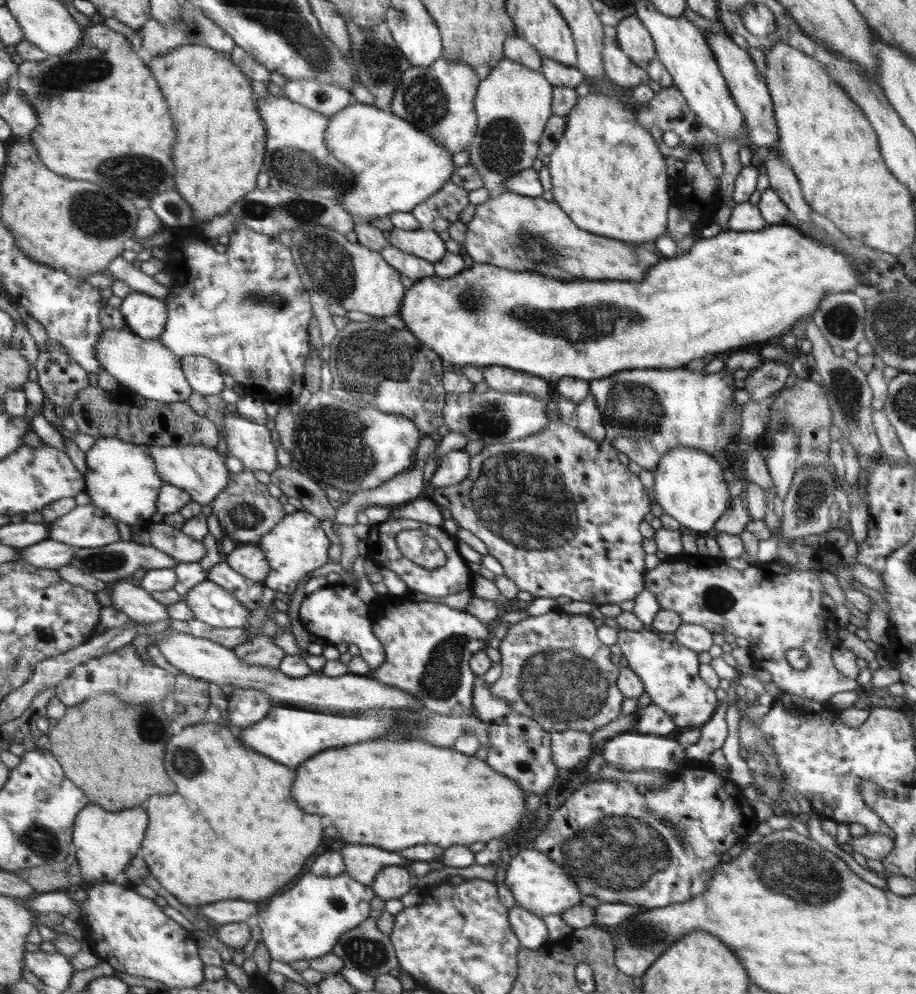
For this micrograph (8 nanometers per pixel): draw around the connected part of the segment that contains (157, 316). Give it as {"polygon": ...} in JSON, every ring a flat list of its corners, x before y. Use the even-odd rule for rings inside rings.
{"polygon":[[134,291,123,298,120,312,126,327,146,340,158,339,167,325,167,306,163,299]]}

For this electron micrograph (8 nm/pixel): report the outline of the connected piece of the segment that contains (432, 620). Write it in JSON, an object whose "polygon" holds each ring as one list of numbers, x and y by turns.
{"polygon":[[384,594,377,595,372,605,372,626,375,635,383,643,386,657,380,668,370,672,373,679,386,683,391,687,400,687,416,697,425,710,443,715,470,716,472,715,472,686,477,674,470,667,470,660,476,653,484,651,488,642,490,630,478,618,464,610,457,610,442,603,414,601,405,597,394,597]]}

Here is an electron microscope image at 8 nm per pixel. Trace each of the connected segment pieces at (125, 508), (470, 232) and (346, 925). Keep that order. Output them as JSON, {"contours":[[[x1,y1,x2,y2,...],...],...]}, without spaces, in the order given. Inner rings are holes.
{"contours":[[[102,437,86,452,85,491,92,504,103,509,116,523,147,526,156,514,158,491,164,485,155,469,155,462,147,447,138,442,124,442,123,439]],[[513,192,502,193,490,197,486,202,476,205,472,220,466,224,466,238,462,243,466,254,475,263,494,265,506,270,530,270,542,274,546,278,554,278,560,282,600,282,606,280,642,282,646,272,652,266,666,260,655,243,630,245,616,239,596,236,587,230,576,226,575,221,564,211,556,201,546,201,541,196,529,197]],[[306,873,300,877,299,881,286,892,286,894,276,895,266,905,264,911,257,913,258,926,261,930,261,940,266,945,270,956,280,962,294,962,295,960,309,960,323,957,332,953,339,942,339,938,349,930,356,929,367,920,370,912,370,903,375,897,371,885,356,882,348,874,339,874,333,877]]]}

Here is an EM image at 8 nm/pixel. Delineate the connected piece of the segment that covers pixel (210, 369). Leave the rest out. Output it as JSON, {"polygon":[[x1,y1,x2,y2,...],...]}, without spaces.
{"polygon":[[202,355,181,358,181,367,192,391,200,394,220,394,224,390,217,362]]}

